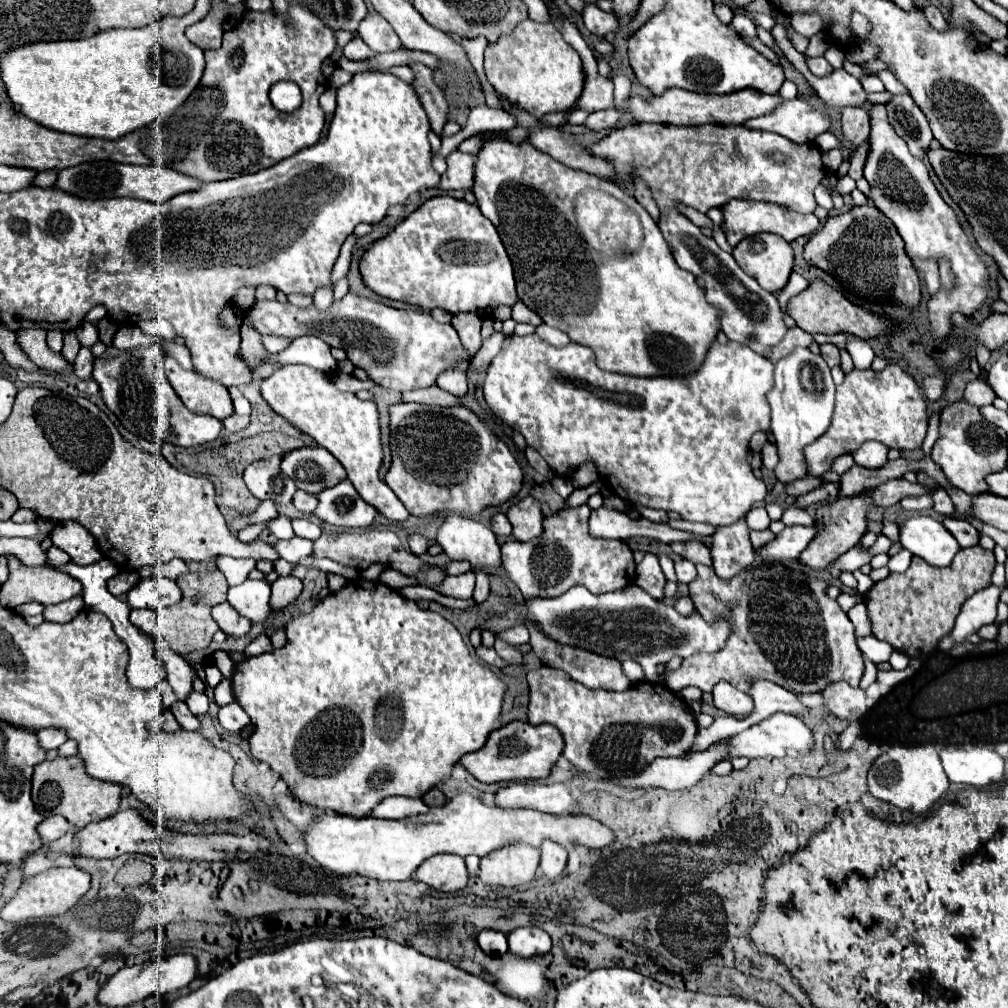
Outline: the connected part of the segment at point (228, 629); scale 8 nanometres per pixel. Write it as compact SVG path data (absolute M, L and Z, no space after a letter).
M222 602L212 608L212 618L218 622L220 630L224 630L230 636L244 636L250 631L250 620L244 620L228 602Z

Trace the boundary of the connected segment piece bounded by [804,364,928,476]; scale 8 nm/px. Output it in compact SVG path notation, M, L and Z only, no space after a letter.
M890 364L882 372L854 368L844 382L836 386L836 408L832 424L824 436L804 448L804 460L810 476L822 476L834 458L852 454L866 440L878 440L888 448L914 450L922 444L928 428L926 400L918 384L900 366Z

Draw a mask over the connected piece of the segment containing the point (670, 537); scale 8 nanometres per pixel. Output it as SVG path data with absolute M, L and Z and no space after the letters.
M606 506L592 510L590 534L598 536L598 538L618 538L618 540L628 540L630 536L646 536L646 538L654 538L654 540L660 540L666 544L676 542L676 540L688 540L694 536L694 538L700 538L702 542L706 542L706 546L710 546L710 536L696 536L690 532L674 530L668 524L650 522L646 518L632 520L622 510L606 508Z

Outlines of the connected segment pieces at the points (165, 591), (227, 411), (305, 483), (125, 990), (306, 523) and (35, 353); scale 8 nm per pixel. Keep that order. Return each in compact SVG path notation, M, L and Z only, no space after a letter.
M160 574L138 580L136 586L130 588L126 594L126 602L130 608L160 610L160 608L178 604L180 600L182 600L182 592L178 584Z
M172 356L164 358L162 372L166 372L170 386L176 390L188 410L196 414L208 414L218 420L224 420L234 414L232 400L224 384L200 376L198 372L184 370Z
M308 446L286 452L280 468L296 482L300 490L308 494L318 494L346 478L344 466L320 446Z
M174 954L168 958L146 960L134 966L126 966L116 972L100 990L98 1000L106 1006L128 1006L132 1002L144 1000L150 994L168 994L180 988L186 988L198 976L198 960L192 954Z
M300 518L300 520L292 520L292 526L294 526L294 532L296 536L300 538L308 538L308 540L316 540L318 534L322 534L322 528L306 518Z
M28 328L18 332L18 342L26 356L42 370L50 372L62 372L70 368L70 362L60 356L60 352L52 352L48 344L44 342L44 330L40 328Z

